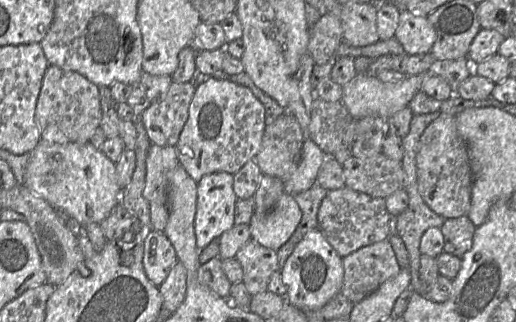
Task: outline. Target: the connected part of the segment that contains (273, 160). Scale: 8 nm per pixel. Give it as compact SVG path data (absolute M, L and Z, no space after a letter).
M285 112L266 124L255 156L262 174L288 180L300 162L303 142L304 132L291 113Z

